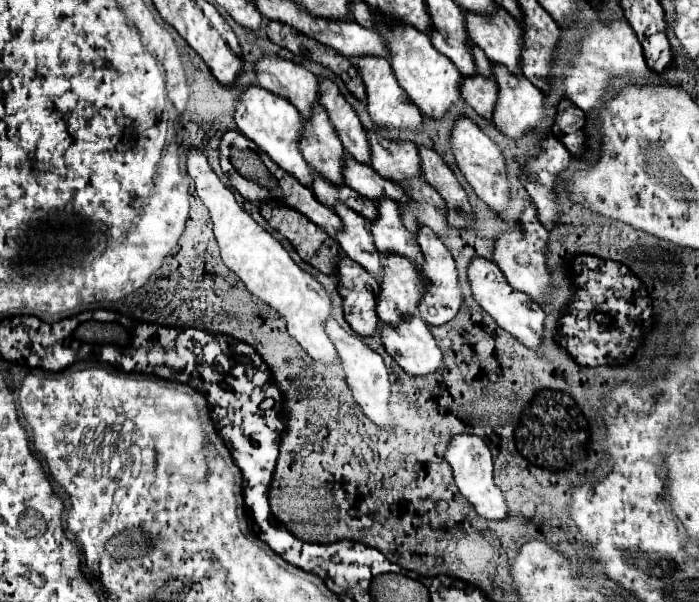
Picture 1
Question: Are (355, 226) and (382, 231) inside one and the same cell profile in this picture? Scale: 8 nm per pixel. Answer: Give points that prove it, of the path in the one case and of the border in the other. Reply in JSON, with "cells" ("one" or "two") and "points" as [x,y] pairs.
{"cells":"two","points":[[369,222],[370,230],[372,231],[372,236],[374,237],[376,248],[381,252],[382,256]]}

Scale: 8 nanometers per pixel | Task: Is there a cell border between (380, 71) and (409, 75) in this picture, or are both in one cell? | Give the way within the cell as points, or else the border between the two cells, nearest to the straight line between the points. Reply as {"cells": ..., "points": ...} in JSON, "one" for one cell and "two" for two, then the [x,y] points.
{"cells":"two","points":[[390,60],[392,70],[396,78],[399,79],[400,86],[404,88],[410,100],[416,104],[424,117]]}

